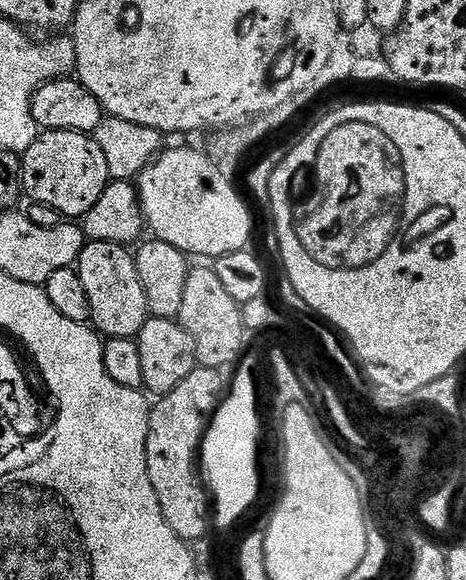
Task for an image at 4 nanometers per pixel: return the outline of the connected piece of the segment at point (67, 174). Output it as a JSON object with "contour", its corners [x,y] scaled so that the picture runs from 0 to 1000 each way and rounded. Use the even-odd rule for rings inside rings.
{"contour":[[[92,224],[69,252],[45,262],[47,284],[45,328],[58,345],[75,350],[92,350],[112,360],[120,360],[135,374],[152,379],[174,379],[215,347],[227,321],[240,314],[232,298],[232,278],[223,278],[223,262],[215,250],[187,228],[180,226],[101,226]]]}

